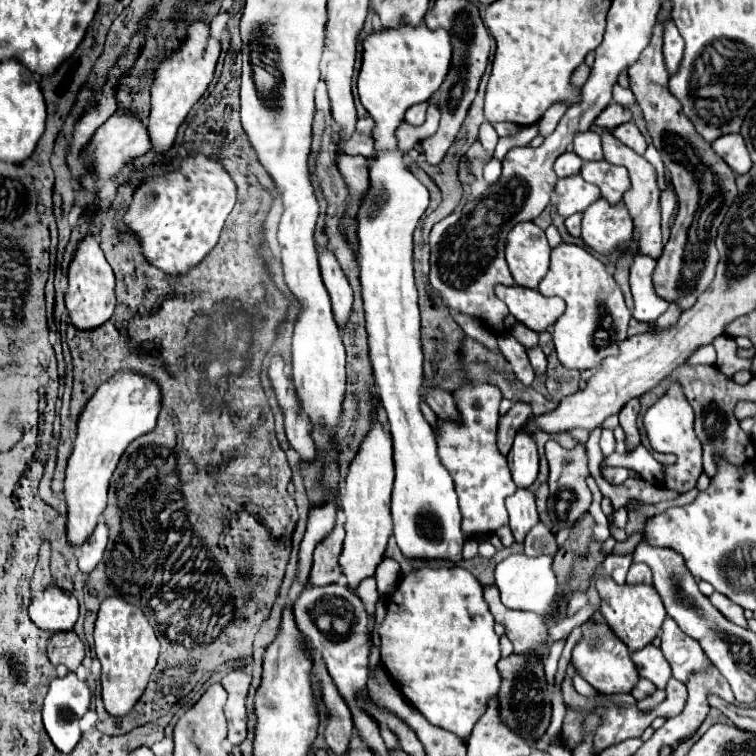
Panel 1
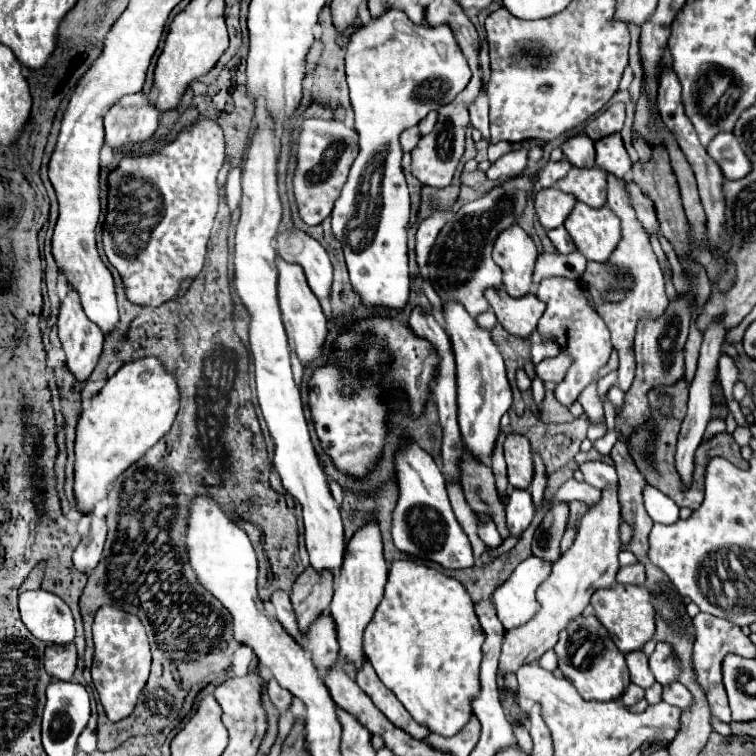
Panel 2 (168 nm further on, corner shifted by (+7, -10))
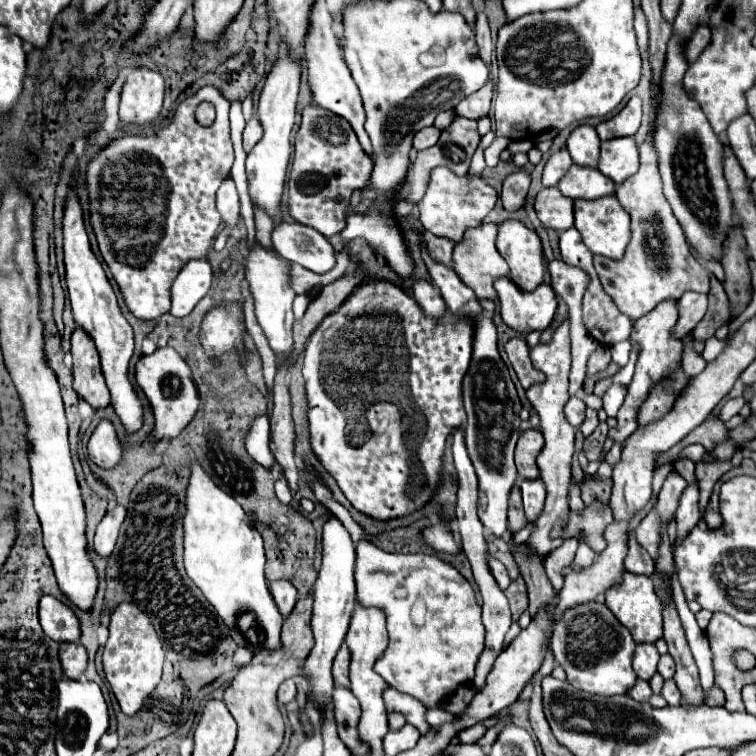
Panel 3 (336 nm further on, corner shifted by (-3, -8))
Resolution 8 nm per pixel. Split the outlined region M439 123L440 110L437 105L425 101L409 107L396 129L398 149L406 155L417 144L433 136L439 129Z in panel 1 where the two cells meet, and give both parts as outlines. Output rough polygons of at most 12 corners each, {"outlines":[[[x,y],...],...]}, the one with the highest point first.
{"outlines":[[[428,101],[405,111],[404,120],[414,126],[426,119]],[[429,102],[423,124],[402,120],[396,129],[397,146],[404,155],[433,136],[440,110]]]}

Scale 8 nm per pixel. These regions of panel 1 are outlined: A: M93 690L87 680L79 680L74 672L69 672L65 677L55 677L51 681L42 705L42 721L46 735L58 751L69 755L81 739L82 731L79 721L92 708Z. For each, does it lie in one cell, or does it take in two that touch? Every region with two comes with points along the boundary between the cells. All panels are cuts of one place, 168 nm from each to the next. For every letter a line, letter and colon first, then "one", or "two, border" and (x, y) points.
A: one

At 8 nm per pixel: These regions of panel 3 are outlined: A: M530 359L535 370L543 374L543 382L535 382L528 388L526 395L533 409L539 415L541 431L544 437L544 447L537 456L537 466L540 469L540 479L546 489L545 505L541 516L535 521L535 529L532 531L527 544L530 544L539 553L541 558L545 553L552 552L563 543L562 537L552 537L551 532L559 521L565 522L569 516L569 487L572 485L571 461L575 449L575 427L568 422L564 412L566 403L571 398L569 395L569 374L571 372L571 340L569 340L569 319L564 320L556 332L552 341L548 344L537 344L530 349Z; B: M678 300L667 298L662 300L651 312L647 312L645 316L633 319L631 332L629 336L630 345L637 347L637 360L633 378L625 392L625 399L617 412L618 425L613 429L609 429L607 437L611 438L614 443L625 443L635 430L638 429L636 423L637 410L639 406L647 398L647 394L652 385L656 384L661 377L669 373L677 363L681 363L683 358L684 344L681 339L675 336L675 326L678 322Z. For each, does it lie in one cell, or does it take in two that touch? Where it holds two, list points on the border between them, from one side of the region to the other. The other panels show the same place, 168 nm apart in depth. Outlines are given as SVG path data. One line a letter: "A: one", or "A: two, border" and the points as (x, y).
A: one
B: one

